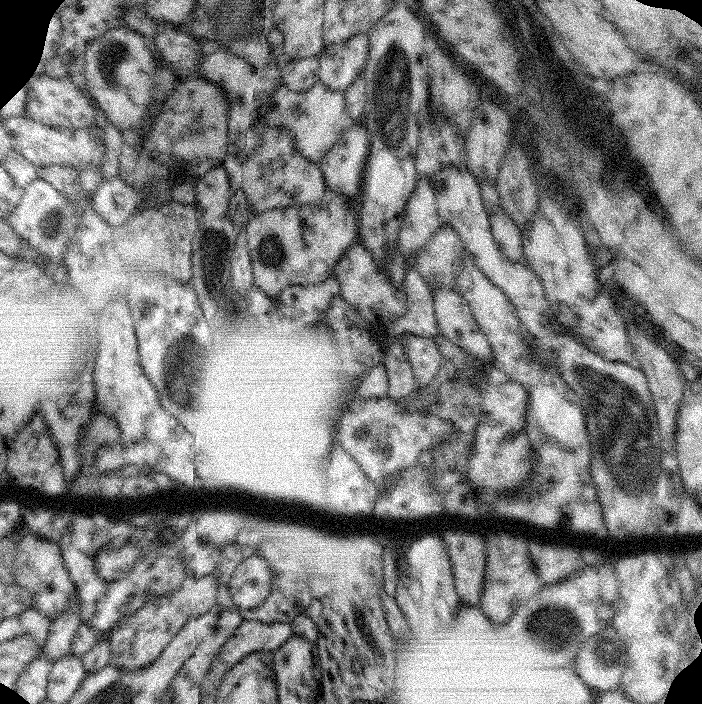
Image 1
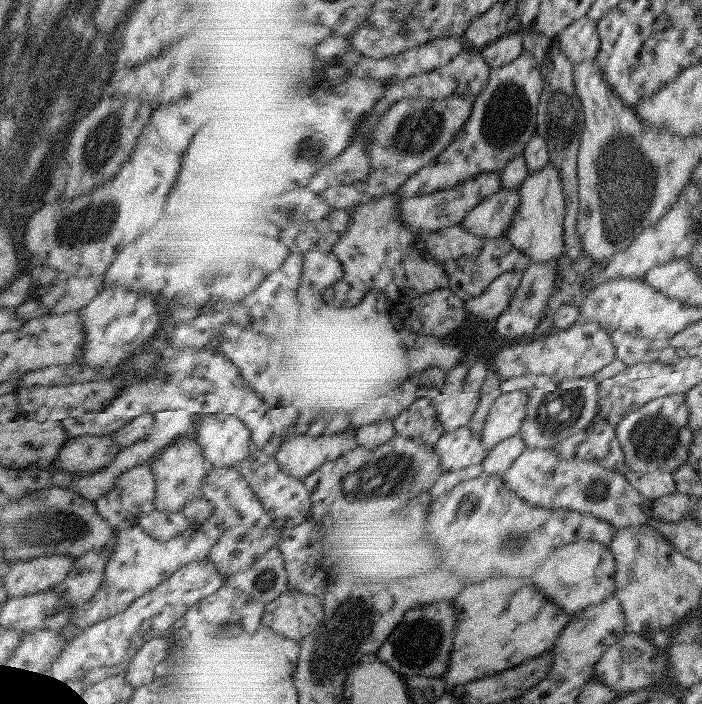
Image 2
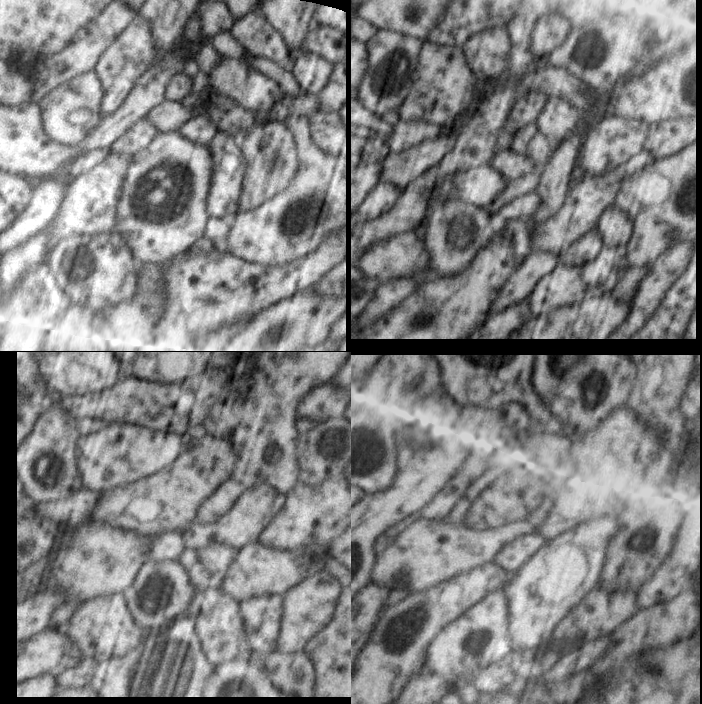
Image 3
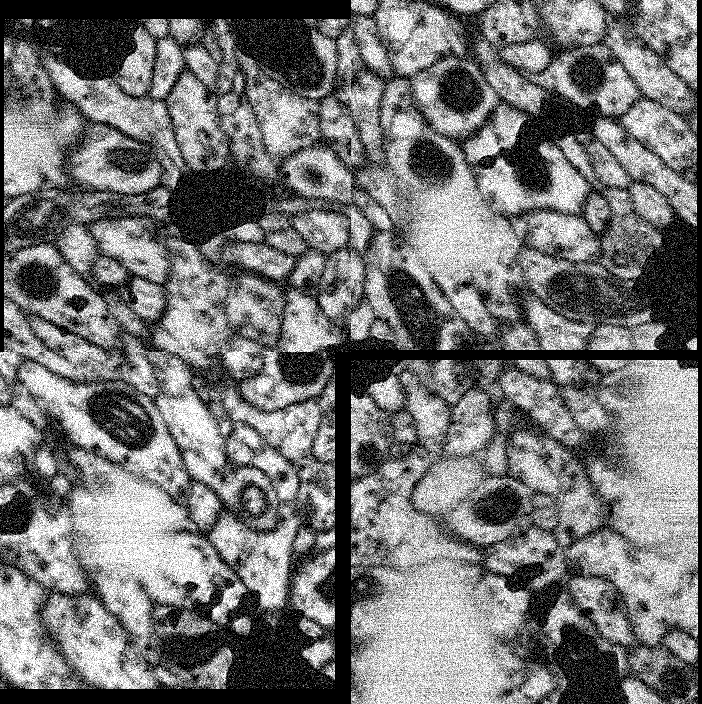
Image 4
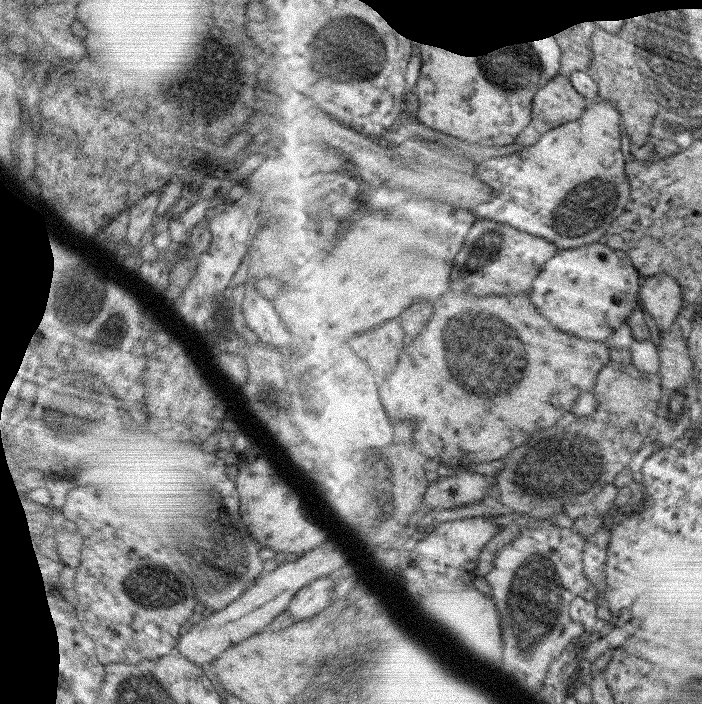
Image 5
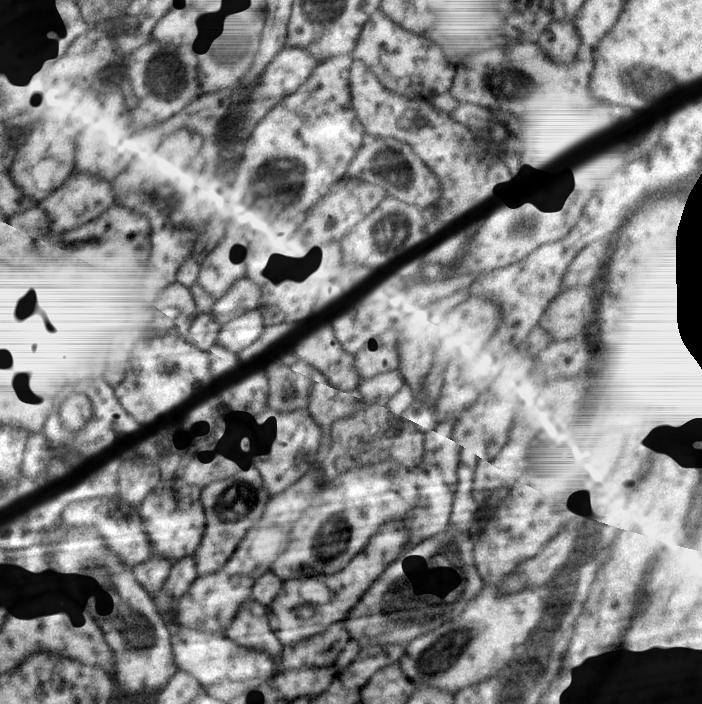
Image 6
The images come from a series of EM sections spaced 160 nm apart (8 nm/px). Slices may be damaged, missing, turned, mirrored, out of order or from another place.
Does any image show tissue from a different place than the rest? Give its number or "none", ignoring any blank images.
5

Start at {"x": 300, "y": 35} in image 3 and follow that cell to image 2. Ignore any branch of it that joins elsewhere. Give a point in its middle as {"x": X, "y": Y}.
{"x": 357, "y": 614}

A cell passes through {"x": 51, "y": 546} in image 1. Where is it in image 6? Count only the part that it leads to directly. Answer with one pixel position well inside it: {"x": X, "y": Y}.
{"x": 47, "y": 160}

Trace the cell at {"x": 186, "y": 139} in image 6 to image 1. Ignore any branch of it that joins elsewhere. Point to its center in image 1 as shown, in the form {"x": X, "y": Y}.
{"x": 150, "y": 437}

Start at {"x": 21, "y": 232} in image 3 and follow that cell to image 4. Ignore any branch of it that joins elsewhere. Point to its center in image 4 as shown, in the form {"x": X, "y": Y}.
{"x": 534, "y": 56}

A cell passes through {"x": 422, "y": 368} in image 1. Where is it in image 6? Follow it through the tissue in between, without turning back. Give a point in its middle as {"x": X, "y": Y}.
{"x": 377, "y": 391}

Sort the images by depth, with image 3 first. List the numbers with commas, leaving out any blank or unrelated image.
3, 4, 2, 6, 1

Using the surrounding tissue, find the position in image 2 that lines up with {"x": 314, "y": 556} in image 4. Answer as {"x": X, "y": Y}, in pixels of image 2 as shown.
{"x": 127, "y": 330}

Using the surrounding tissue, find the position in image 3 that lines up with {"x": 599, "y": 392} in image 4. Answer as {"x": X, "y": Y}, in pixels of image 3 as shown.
{"x": 51, "y": 506}

